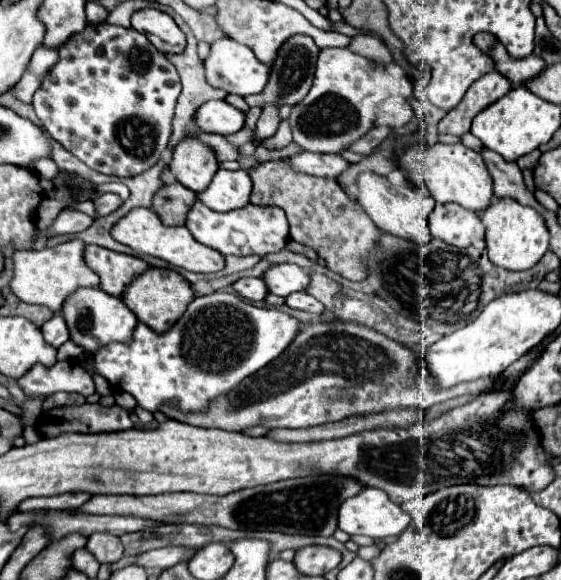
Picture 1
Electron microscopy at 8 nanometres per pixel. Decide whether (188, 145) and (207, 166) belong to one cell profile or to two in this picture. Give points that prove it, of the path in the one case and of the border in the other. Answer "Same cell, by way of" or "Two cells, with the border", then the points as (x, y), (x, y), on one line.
Same cell, by way of (212, 161)

